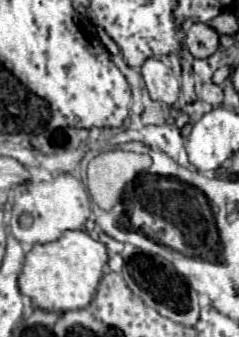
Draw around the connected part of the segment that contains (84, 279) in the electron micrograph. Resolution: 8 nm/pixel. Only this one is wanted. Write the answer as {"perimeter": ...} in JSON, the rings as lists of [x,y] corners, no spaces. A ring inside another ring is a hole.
{"perimeter":[[[66,232],[62,238],[48,244],[34,244],[26,252],[18,288],[30,298],[32,306],[46,312],[66,312],[86,308],[98,288],[108,262],[108,252],[102,242],[92,240],[86,232]]]}

